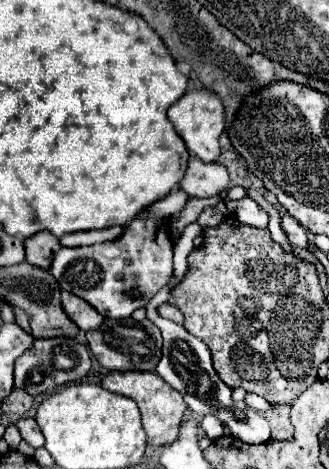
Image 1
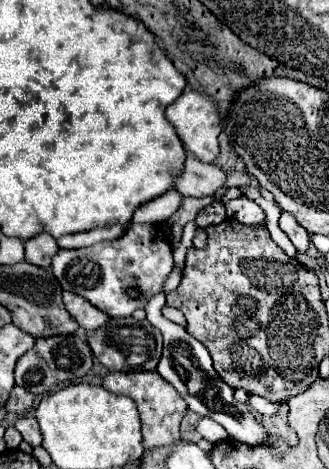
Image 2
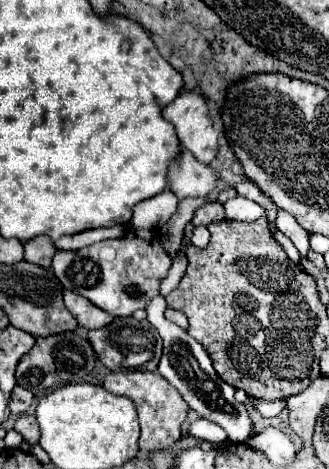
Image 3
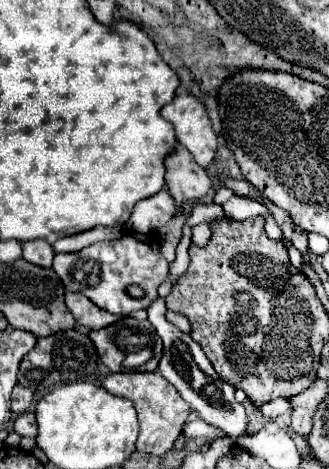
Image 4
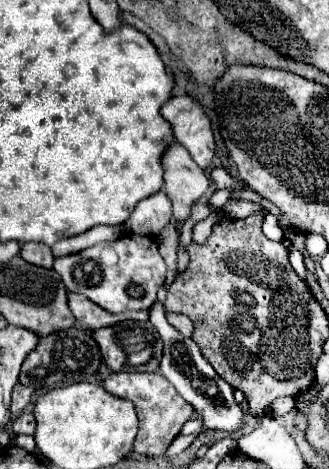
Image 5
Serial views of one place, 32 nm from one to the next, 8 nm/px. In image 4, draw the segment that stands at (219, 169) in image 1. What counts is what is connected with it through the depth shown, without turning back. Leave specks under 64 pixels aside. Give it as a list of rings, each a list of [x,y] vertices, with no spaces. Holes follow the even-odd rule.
[[[176,144],[176,148],[166,156],[166,190],[176,202],[176,214],[184,214],[182,206],[186,202],[200,200],[210,188],[212,188],[212,180],[206,174],[206,170],[194,162],[192,154],[182,144]]]

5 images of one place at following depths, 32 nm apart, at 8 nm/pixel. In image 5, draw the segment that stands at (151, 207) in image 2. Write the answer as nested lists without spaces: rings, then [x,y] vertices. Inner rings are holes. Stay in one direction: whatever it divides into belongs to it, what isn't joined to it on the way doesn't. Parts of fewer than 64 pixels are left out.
[[[160,190],[154,196],[138,202],[134,212],[128,218],[128,228],[140,236],[156,236],[172,218],[172,202]]]

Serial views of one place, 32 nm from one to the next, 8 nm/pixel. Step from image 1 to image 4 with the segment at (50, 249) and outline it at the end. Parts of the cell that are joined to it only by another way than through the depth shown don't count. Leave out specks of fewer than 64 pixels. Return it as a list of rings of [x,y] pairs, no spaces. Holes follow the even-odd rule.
[[[32,240],[32,242],[22,244],[22,258],[30,260],[36,266],[50,268],[52,258],[54,258],[54,250],[52,250],[52,246],[48,246],[46,240]]]

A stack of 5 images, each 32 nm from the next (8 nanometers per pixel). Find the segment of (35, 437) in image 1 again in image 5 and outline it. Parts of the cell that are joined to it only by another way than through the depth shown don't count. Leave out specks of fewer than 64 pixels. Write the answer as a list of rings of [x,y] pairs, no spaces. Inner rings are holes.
[[[24,412],[12,422],[12,432],[14,434],[28,434],[28,436],[32,436],[34,430],[36,430],[36,418],[34,418],[32,412]]]

